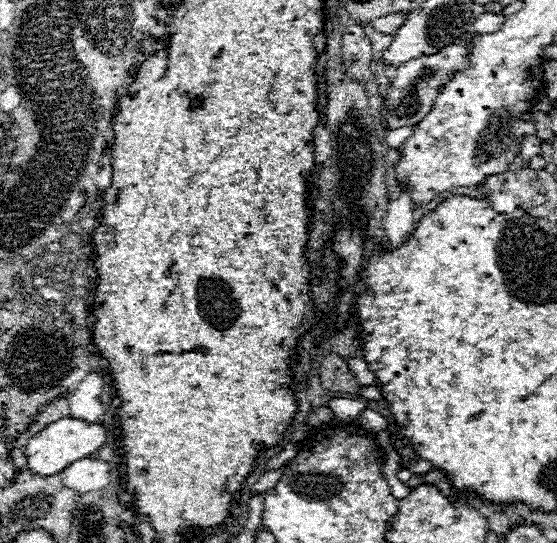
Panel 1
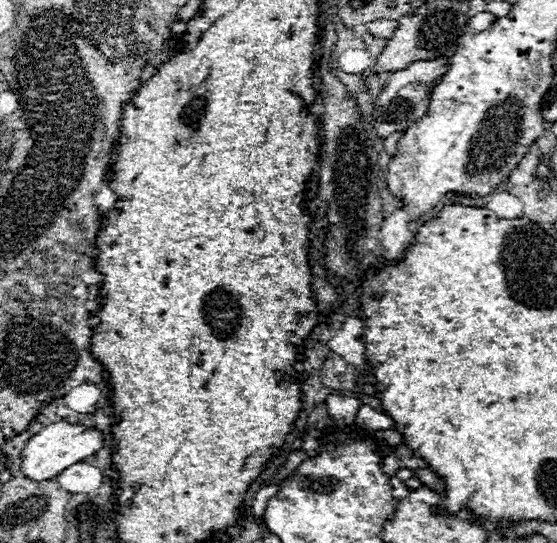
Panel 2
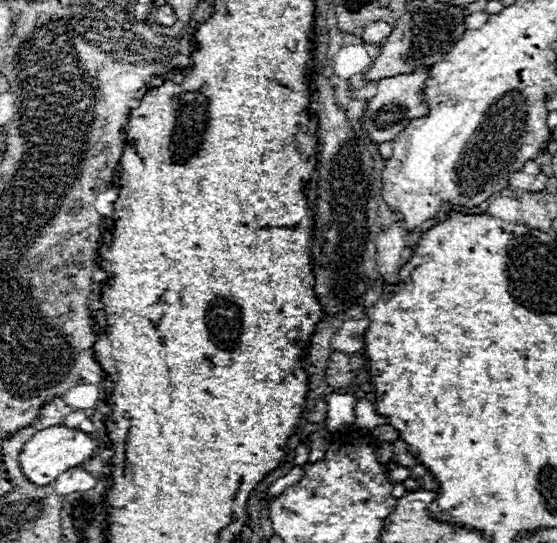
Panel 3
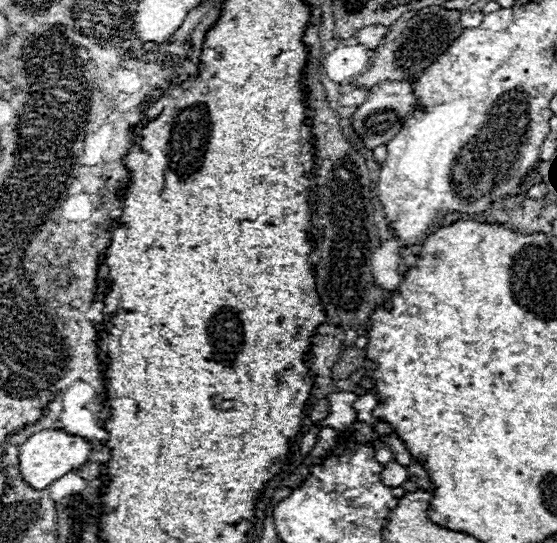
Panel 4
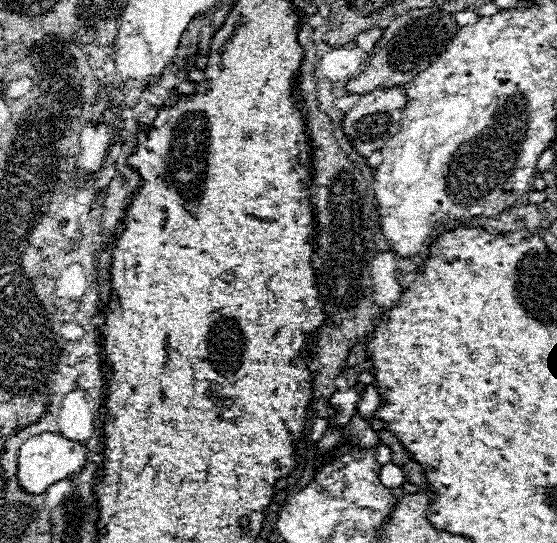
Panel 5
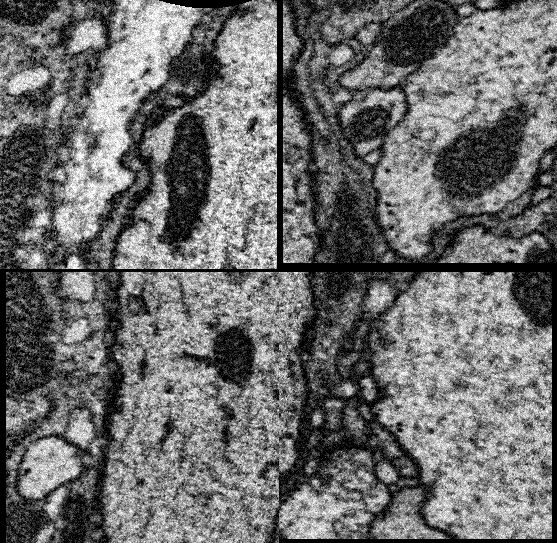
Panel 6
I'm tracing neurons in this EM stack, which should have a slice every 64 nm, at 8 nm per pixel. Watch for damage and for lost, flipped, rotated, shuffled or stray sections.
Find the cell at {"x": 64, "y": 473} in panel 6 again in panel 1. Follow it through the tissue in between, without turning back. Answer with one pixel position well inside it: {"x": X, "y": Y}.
{"x": 60, "y": 445}

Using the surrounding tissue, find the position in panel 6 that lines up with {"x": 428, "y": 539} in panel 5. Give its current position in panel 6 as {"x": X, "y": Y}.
{"x": 423, "y": 534}

